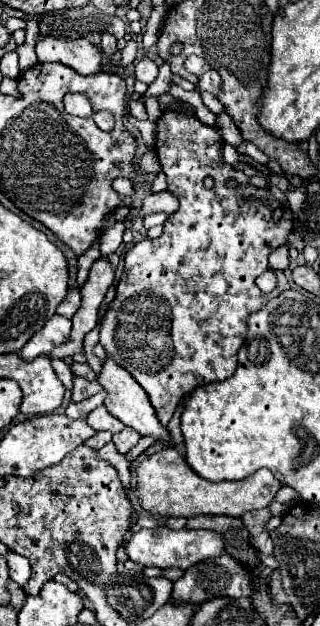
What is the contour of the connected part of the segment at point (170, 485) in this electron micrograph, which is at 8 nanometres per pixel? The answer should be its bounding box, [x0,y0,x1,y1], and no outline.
[135,450,281,518]

